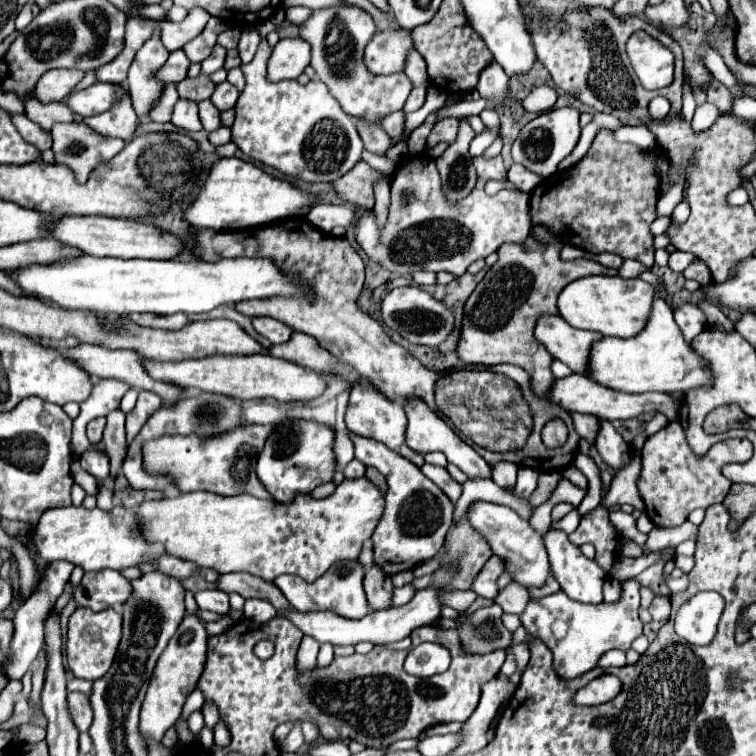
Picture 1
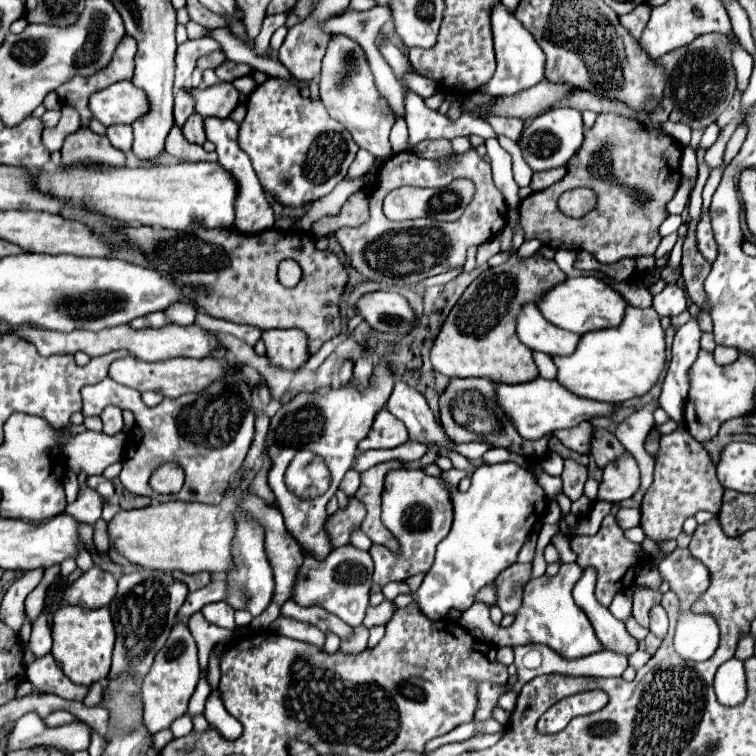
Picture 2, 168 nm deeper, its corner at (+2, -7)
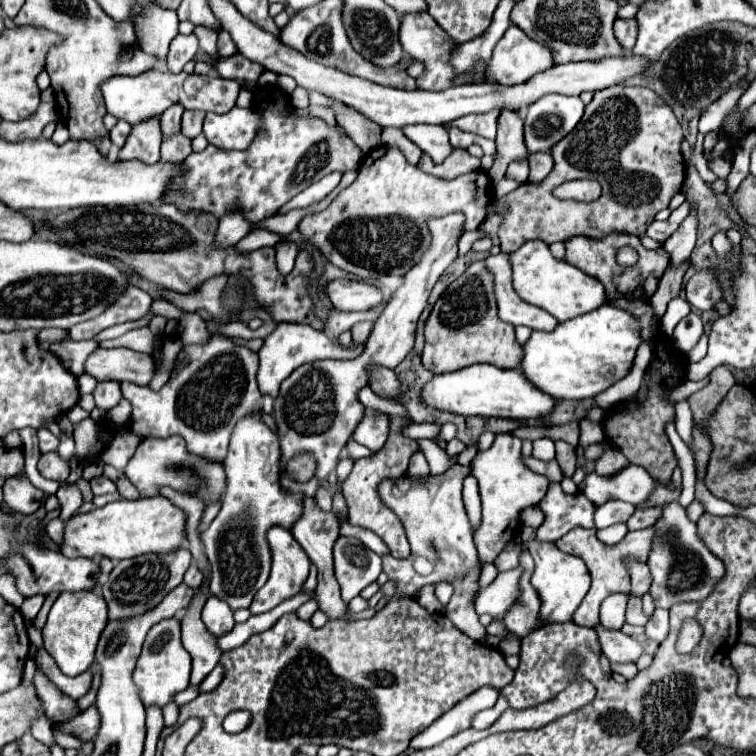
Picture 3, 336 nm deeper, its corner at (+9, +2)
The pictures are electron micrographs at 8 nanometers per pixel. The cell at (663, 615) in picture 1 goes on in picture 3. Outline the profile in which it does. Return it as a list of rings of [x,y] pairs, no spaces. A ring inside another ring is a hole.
[[[655,609],[653,617],[645,625],[645,635],[655,643],[665,641],[665,637],[669,635],[669,611]]]

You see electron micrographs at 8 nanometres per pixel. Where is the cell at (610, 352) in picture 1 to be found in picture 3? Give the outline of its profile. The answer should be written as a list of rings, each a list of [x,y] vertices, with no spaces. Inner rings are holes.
[[[605,305],[559,323],[553,331],[533,331],[523,345],[521,371],[529,383],[553,399],[587,399],[631,371],[639,343],[639,321],[623,309]]]

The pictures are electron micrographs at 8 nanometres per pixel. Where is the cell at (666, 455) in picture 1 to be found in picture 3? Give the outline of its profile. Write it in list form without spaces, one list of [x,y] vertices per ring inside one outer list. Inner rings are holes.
[[[653,507],[653,509],[635,509],[635,513],[629,517],[627,527],[629,531],[633,529],[645,529],[655,525],[655,521],[661,517],[661,507]]]

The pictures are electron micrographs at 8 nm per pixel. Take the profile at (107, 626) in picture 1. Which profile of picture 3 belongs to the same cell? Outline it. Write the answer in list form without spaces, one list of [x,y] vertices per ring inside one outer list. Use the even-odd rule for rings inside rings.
[[[65,591],[53,603],[47,623],[43,627],[43,647],[55,659],[59,669],[65,675],[79,675],[87,671],[95,661],[95,647],[101,631],[107,625],[107,607],[105,599],[93,591]]]

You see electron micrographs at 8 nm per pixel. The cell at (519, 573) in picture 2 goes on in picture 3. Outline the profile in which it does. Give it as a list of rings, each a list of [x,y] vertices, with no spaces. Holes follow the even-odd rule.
[[[523,551],[521,567],[525,569],[525,573],[521,577],[521,599],[505,615],[505,625],[507,625],[507,629],[511,633],[515,633],[517,637],[523,639],[531,631],[535,631],[539,627],[539,623],[541,623],[541,617],[539,617],[541,599],[539,599],[537,591],[533,589],[533,585],[529,583],[529,577],[533,573],[533,559],[531,559],[529,551]],[[521,603],[523,603],[523,607],[521,607]]]

